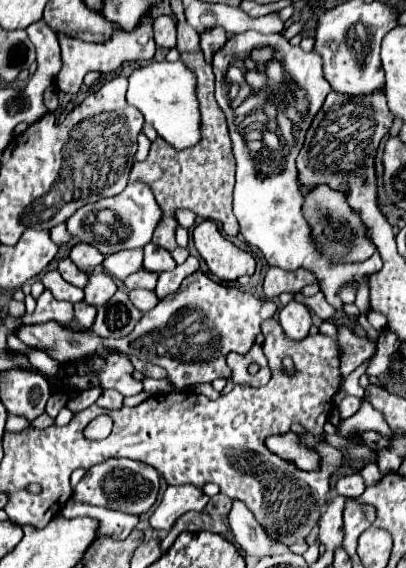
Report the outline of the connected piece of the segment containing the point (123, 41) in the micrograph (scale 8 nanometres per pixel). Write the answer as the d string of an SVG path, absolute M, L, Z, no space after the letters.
M143 16L143 22L137 28L133 28L131 32L117 30L109 42L87 43L83 42L83 40L75 40L75 38L59 34L59 44L61 44L63 68L61 68L61 72L55 78L55 88L63 90L63 92L69 92L69 94L77 94L77 90L81 88L83 78L85 78L87 72L112 73L119 68L119 64L123 64L127 60L131 60L131 62L147 62L155 54L155 40L153 40L153 32L151 32L151 18L147 18L147 16Z

